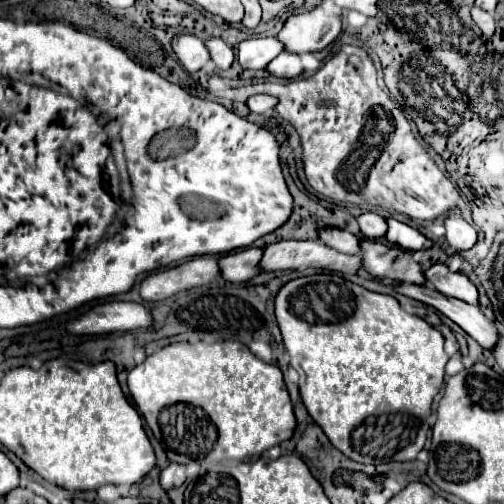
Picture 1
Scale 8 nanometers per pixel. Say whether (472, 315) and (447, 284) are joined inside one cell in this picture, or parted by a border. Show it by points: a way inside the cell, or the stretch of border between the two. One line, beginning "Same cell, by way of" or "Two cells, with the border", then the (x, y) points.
Two cells, with the border (425, 283), (434, 287), (441, 295), (454, 297), (471, 305), (479, 305)

